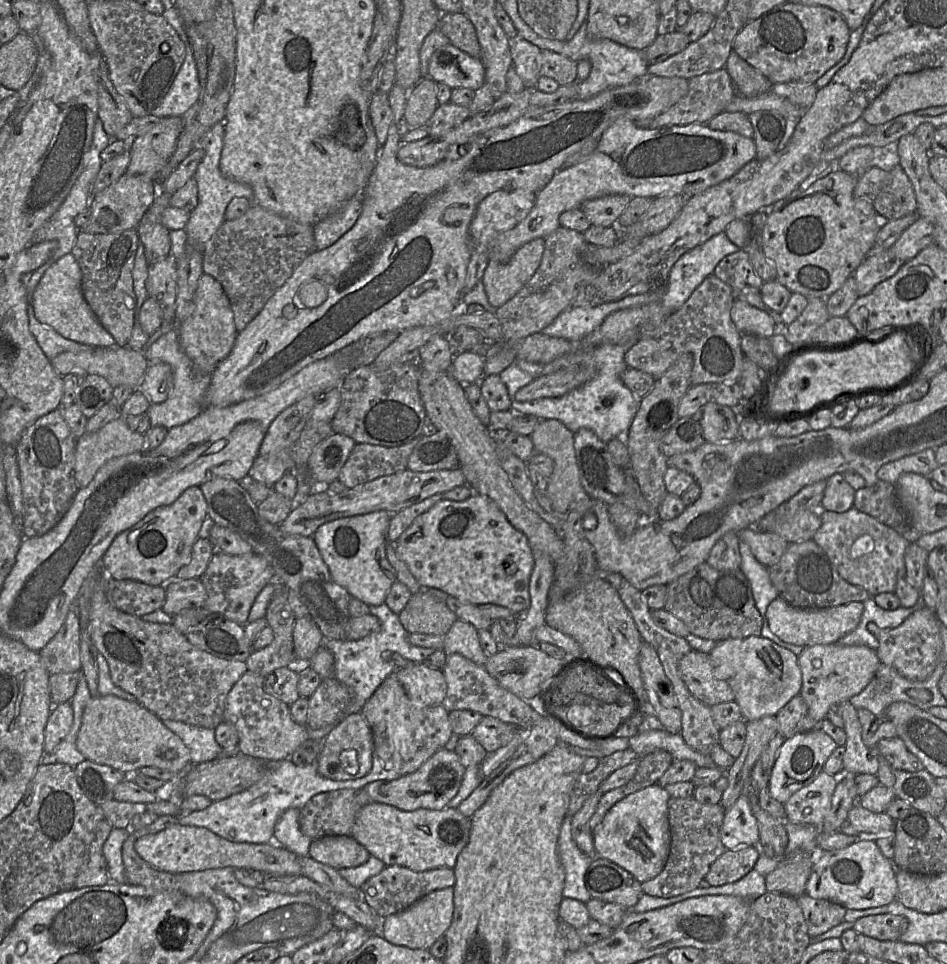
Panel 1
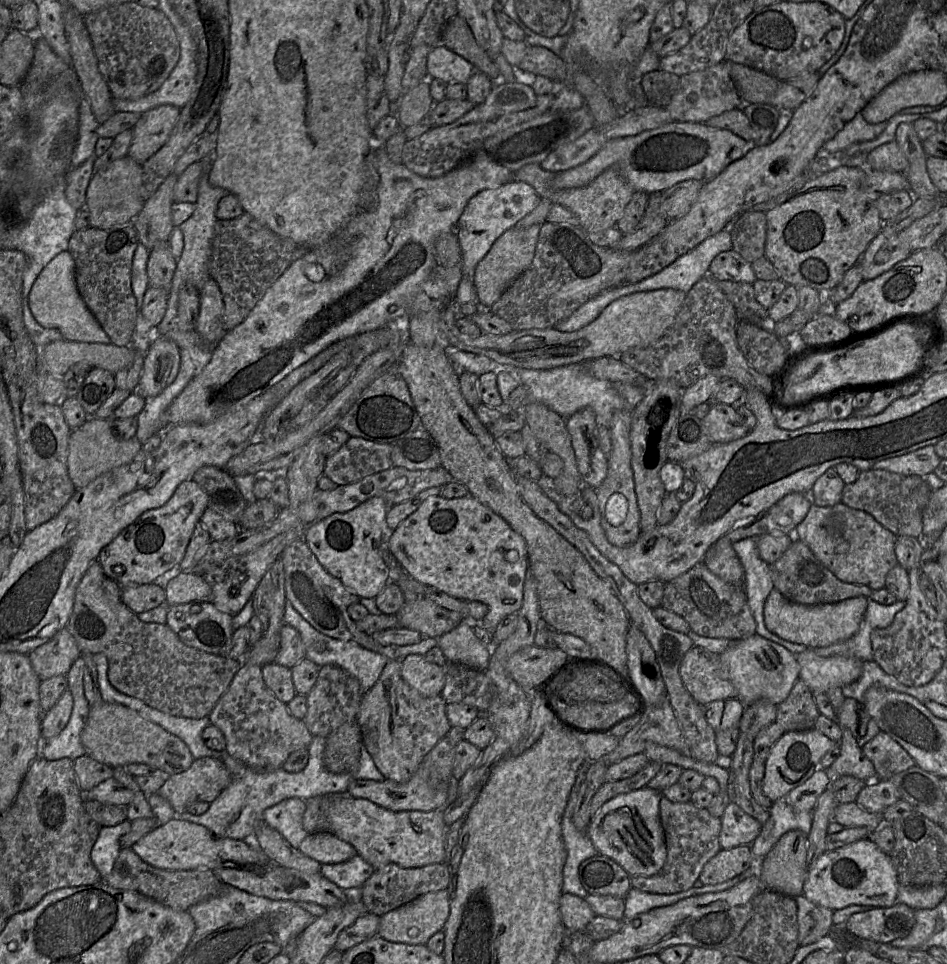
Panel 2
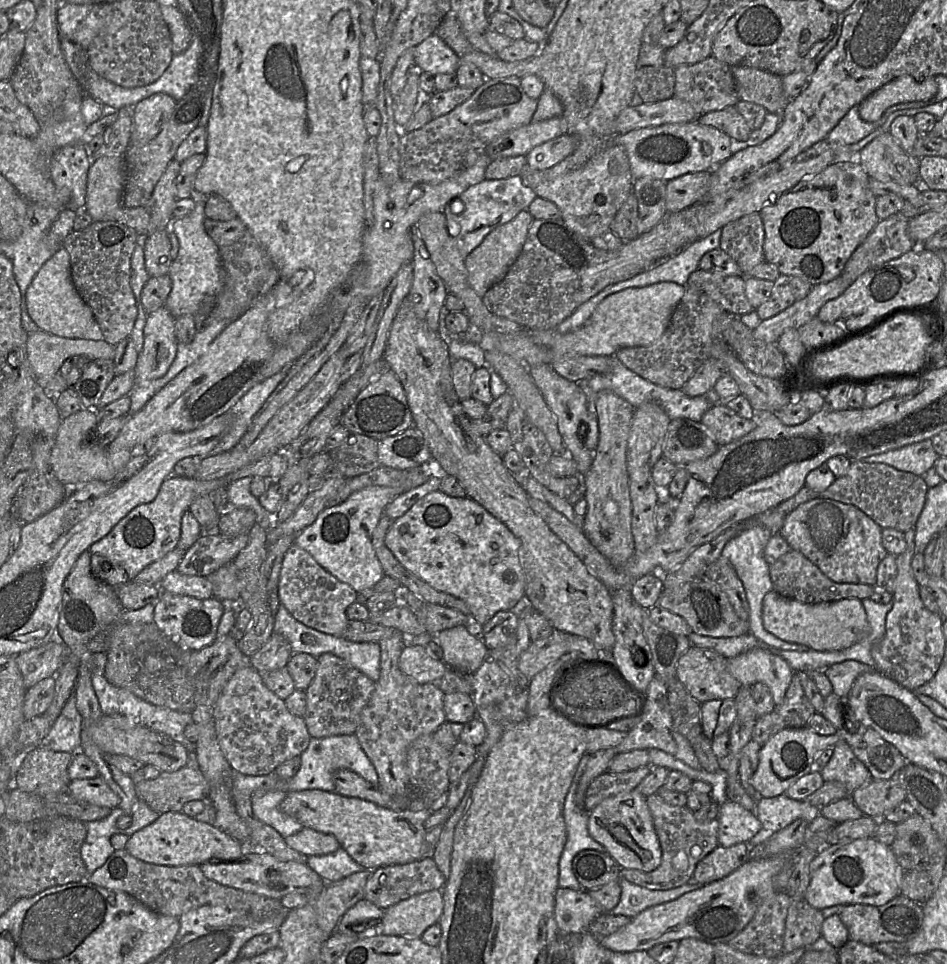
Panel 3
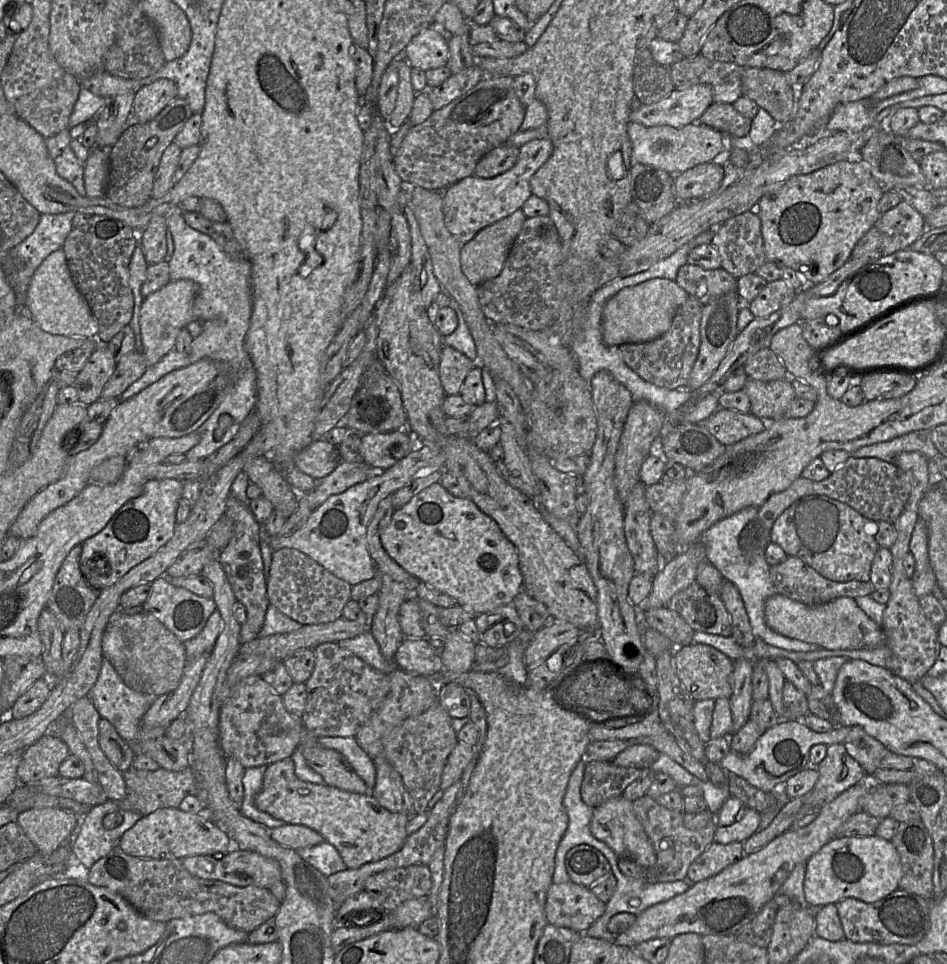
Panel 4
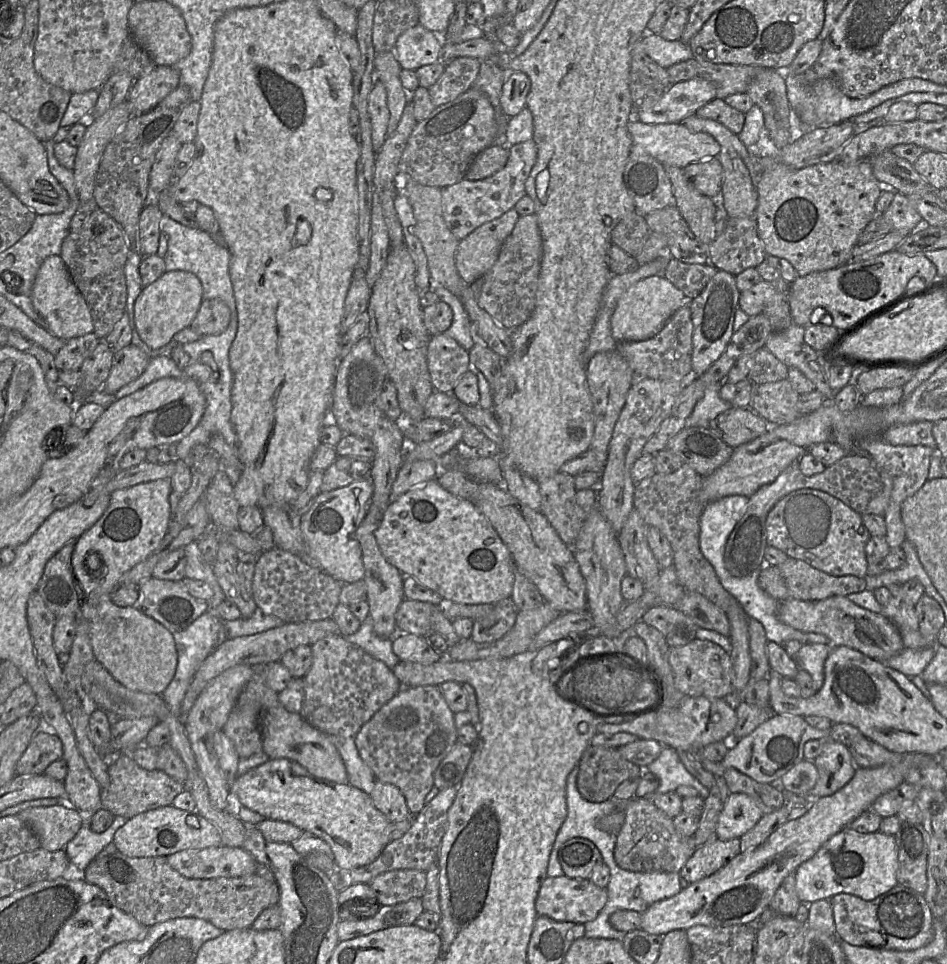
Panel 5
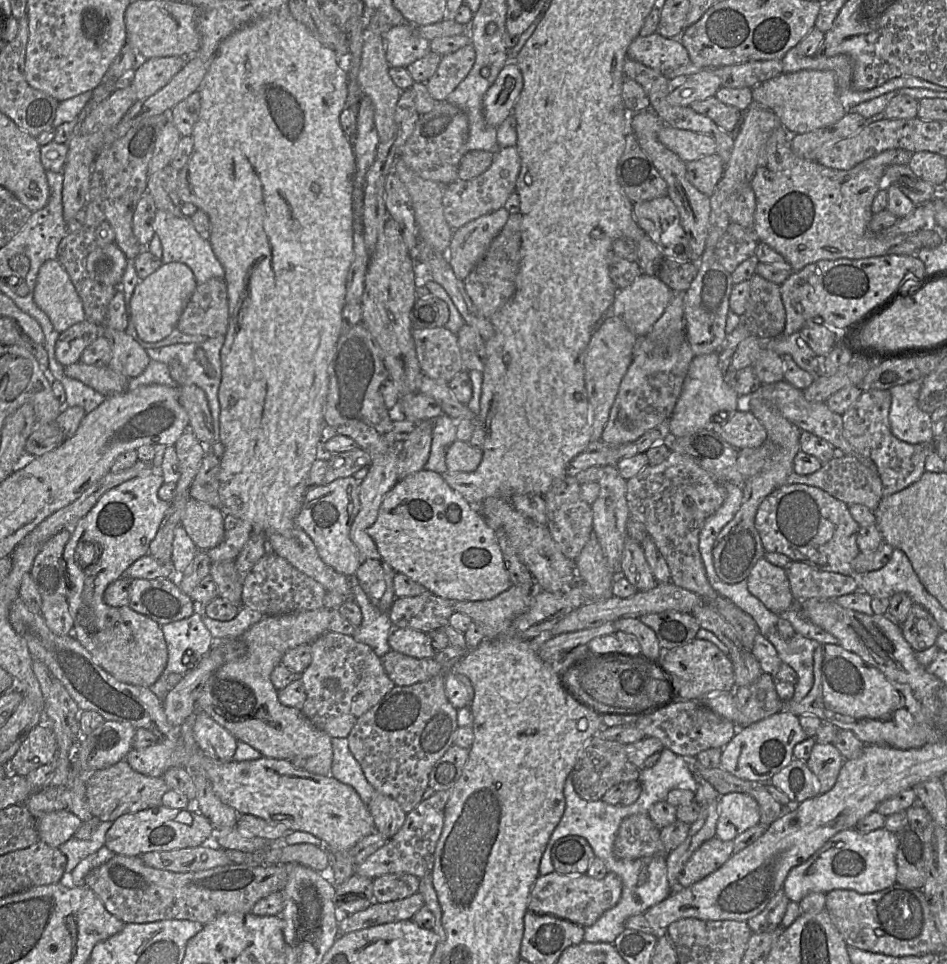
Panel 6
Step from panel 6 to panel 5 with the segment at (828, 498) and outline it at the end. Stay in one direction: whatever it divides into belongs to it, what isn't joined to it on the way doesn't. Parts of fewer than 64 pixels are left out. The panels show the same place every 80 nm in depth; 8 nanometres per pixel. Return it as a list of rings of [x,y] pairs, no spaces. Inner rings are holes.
[[[806,488],[787,494],[769,511],[765,528],[767,545],[783,551],[788,557],[802,560],[813,568],[833,576],[852,575],[864,579],[867,576],[865,547],[871,535],[862,521],[862,516],[826,492]]]

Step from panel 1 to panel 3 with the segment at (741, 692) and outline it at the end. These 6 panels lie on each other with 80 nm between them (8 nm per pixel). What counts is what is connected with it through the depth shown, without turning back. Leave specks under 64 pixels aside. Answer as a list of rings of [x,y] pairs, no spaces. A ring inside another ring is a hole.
[[[761,648],[728,659],[728,666],[740,687],[751,687],[759,682],[766,684],[770,688],[776,706],[783,701],[795,674],[782,657]]]

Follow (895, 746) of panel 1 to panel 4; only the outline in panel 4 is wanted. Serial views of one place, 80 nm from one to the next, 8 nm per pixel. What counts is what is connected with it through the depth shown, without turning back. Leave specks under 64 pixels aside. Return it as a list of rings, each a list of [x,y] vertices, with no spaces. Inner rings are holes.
[[[851,726],[843,744],[847,752],[859,763],[867,775],[872,775],[888,749],[868,735],[861,726]]]

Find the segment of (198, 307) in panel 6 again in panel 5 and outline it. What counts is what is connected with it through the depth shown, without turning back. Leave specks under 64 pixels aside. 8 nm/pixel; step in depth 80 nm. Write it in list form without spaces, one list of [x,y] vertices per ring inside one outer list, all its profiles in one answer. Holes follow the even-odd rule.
[[[203,298],[189,328],[201,336],[219,335],[227,329],[230,319],[230,309],[226,303],[219,299]]]

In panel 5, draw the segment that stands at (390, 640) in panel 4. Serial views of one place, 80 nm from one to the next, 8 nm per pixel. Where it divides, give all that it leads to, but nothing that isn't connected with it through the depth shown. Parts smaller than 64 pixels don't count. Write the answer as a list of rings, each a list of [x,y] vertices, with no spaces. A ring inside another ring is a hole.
[[[371,503],[364,520],[357,527],[355,535],[362,551],[362,560],[365,568],[362,581],[366,585],[367,601],[370,607],[369,615],[373,621],[374,631],[380,638],[390,639],[397,630],[397,610],[402,601],[405,600],[403,591],[404,575],[396,567],[386,561],[378,547],[374,532],[379,527],[381,520],[381,511],[375,508],[375,504]]]

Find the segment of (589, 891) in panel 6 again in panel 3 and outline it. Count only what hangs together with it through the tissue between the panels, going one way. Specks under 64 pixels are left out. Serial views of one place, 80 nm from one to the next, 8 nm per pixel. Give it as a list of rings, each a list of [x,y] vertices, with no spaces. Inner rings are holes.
[[[558,887],[555,892],[554,918],[562,934],[587,931],[591,922],[602,912],[586,890]]]

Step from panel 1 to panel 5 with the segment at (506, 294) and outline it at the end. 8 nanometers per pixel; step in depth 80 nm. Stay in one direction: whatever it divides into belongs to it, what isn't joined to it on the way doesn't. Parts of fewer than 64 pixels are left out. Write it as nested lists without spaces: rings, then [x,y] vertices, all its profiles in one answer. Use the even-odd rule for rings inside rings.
[[[513,208],[482,224],[459,241],[455,263],[459,275],[467,284],[470,285],[491,269],[519,217]]]

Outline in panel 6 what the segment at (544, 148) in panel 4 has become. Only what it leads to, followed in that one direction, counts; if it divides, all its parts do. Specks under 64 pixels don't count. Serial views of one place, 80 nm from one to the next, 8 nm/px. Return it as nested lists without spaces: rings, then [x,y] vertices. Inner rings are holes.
[[[516,146],[501,148],[494,153],[490,167],[470,180],[457,180],[444,187],[443,212],[450,228],[454,231],[468,222],[504,207],[507,199],[515,192],[521,169],[521,159]]]

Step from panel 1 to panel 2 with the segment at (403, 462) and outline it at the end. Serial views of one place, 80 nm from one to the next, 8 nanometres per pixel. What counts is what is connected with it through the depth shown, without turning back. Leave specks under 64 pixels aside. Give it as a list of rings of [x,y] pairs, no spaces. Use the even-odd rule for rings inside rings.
[[[350,437],[336,452],[326,457],[323,475],[338,486],[353,484],[394,467],[390,453],[391,444]]]

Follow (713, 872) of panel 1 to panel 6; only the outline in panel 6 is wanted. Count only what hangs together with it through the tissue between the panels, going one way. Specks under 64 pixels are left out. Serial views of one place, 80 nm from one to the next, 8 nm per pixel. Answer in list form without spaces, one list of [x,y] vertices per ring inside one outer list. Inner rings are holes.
[[[714,837],[703,843],[678,874],[677,882],[687,888],[719,869],[734,854],[733,841]]]

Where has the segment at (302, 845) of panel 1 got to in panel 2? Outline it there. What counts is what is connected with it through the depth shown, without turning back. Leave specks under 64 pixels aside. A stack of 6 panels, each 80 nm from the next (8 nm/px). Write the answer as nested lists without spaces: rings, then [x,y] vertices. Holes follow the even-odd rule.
[[[289,798],[266,809],[263,821],[278,831],[294,848],[300,846],[308,833],[303,828],[306,802],[300,798]]]

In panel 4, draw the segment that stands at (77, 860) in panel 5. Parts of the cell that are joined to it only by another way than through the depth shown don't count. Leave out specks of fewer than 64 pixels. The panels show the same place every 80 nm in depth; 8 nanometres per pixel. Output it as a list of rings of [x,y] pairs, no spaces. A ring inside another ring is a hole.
[[[109,800],[91,806],[87,814],[81,818],[76,833],[70,840],[70,847],[78,861],[86,868],[89,869],[116,847],[121,836],[143,817],[140,813],[123,811],[122,823],[116,828],[105,829],[102,825],[103,817],[119,811],[118,803]]]

